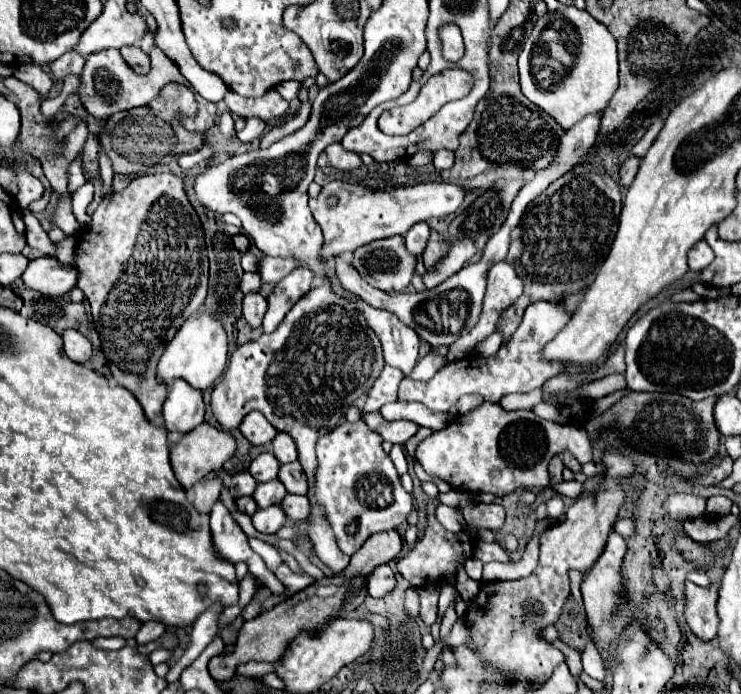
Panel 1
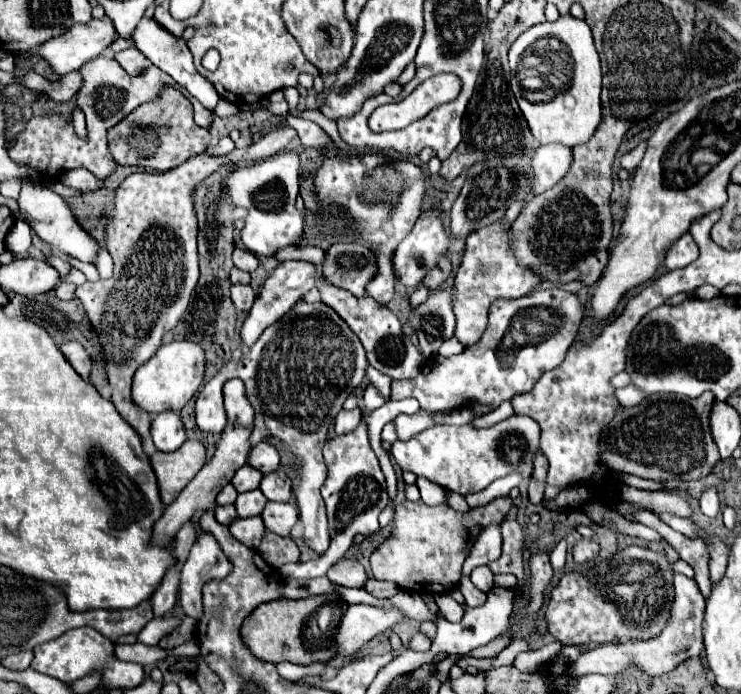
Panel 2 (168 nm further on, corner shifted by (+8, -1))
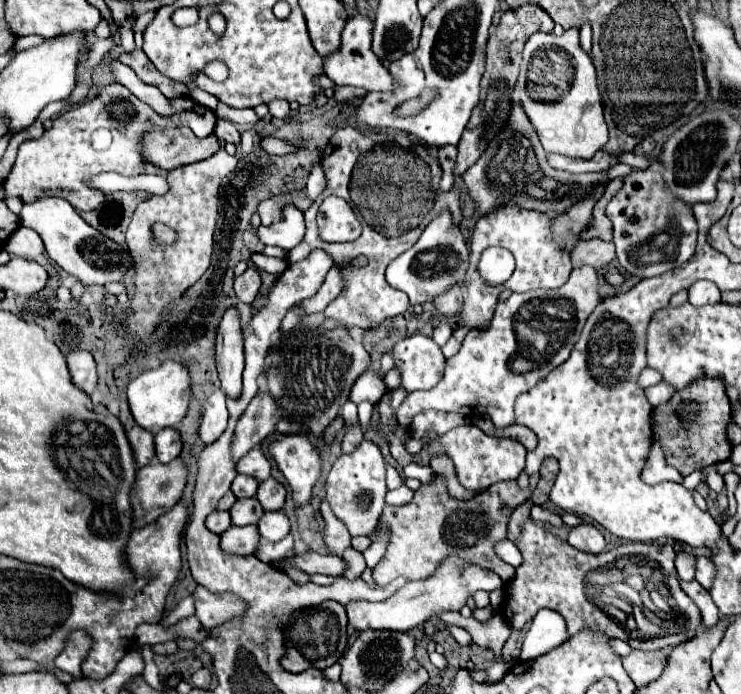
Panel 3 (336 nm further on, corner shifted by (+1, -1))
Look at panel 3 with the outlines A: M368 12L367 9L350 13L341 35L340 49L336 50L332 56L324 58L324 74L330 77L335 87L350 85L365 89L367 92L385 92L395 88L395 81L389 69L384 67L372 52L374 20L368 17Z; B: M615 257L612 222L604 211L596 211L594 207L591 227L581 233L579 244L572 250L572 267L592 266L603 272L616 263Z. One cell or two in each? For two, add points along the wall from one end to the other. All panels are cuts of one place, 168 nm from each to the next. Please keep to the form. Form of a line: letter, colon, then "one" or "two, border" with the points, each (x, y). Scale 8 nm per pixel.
A: one
B: two, border (581, 240), (597, 237), (612, 242)

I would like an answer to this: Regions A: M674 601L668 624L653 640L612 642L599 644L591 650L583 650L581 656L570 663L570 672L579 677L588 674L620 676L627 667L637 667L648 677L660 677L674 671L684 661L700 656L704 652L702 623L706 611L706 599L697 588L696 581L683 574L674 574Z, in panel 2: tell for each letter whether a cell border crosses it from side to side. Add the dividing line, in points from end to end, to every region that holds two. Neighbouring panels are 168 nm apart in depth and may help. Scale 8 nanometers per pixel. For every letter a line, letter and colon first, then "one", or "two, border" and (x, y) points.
A: one

